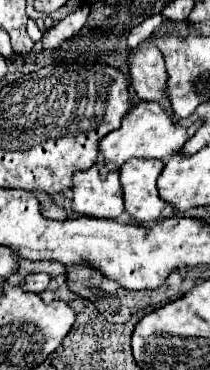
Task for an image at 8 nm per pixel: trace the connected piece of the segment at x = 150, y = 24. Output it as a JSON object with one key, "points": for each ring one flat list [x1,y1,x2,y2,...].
{"points":[[150,16,150,18,146,18,142,24,138,24,136,28,132,28,130,34,128,34,128,46,130,46,130,48,136,48,140,42,148,40,150,34,162,24,162,20,164,20,162,16]]}

